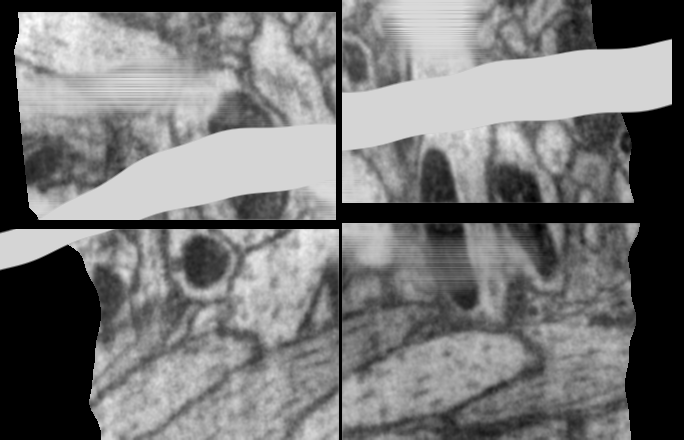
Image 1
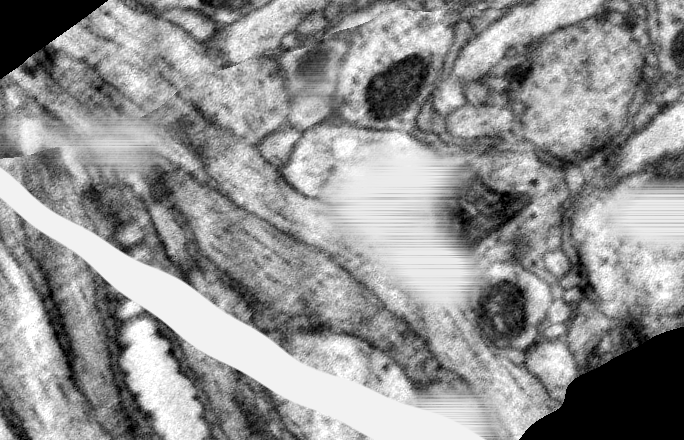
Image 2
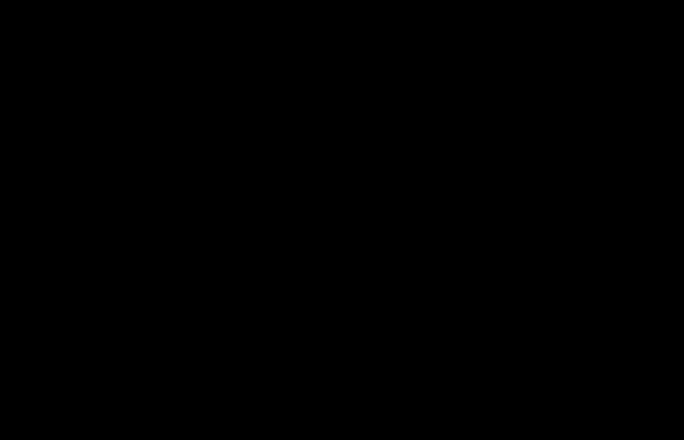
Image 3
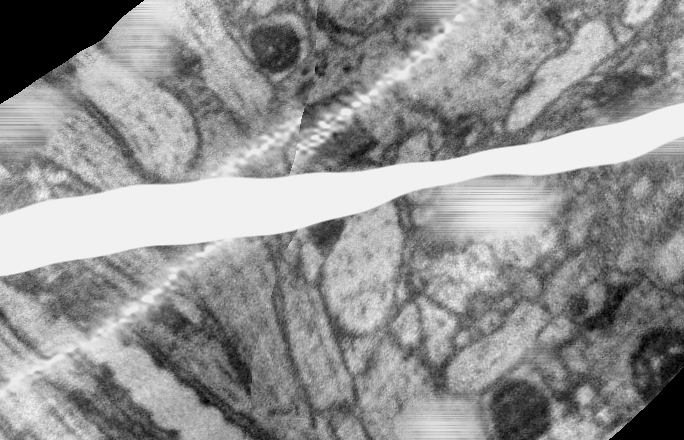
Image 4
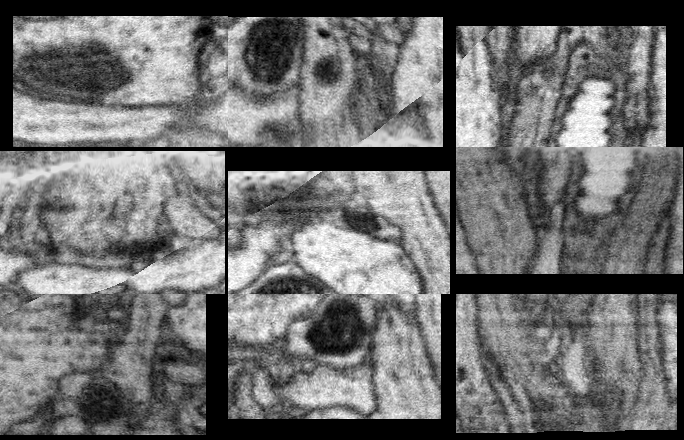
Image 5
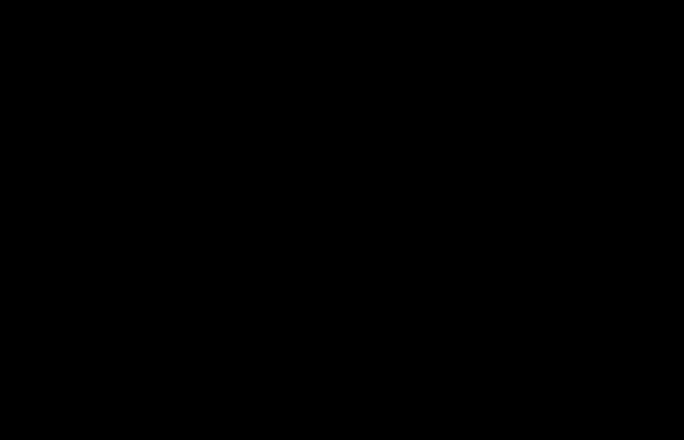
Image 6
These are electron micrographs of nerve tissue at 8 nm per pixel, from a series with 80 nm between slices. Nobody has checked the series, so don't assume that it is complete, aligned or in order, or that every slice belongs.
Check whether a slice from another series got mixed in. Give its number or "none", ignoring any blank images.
none

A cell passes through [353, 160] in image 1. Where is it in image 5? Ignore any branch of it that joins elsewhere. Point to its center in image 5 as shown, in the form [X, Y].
[195, 264]

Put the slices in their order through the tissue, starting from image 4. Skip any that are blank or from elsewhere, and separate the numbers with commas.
4, 2, 5, 1

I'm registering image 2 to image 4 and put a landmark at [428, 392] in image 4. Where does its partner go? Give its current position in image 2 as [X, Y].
[267, 65]

